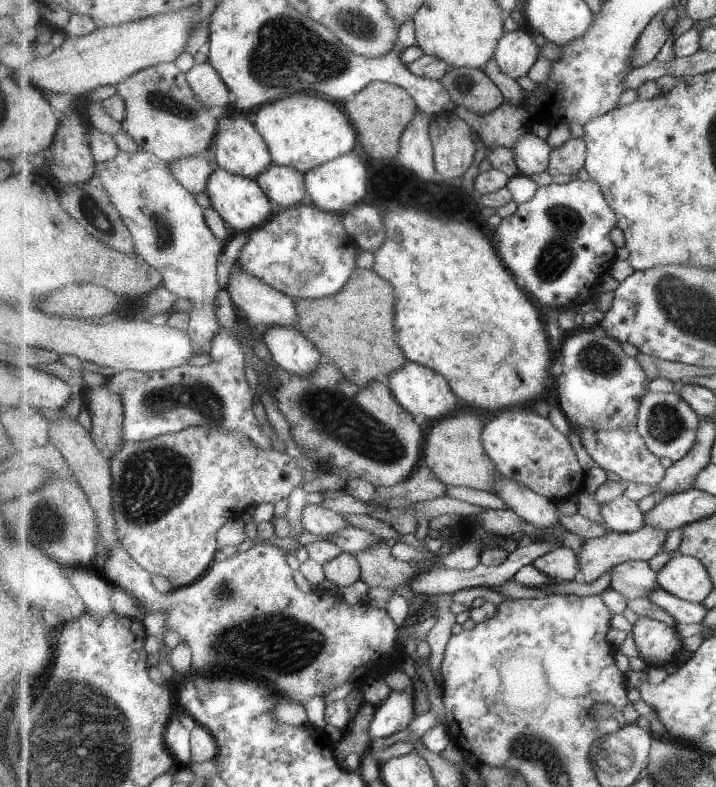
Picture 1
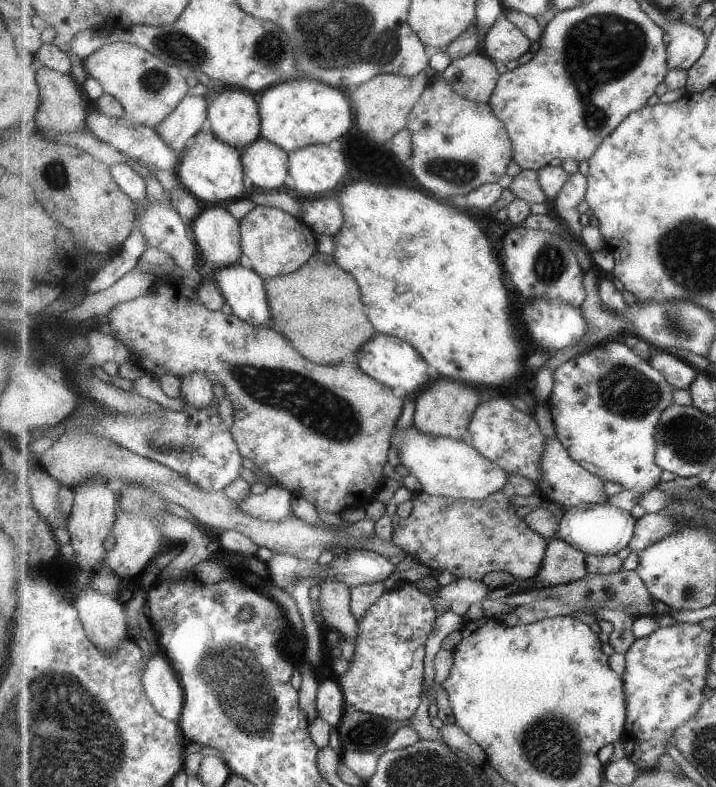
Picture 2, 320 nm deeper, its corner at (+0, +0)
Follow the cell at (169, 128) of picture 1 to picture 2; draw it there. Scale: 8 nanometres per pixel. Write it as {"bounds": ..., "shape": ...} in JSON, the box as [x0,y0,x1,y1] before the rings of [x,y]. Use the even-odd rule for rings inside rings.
{"bounds":[84,41,190,128],"shape":[[[119,41],[104,45],[84,60],[84,66],[90,77],[103,84],[105,93],[115,96],[121,102],[125,110],[125,119],[150,128],[163,124],[165,118],[175,112],[175,108],[190,92],[187,84],[189,72],[129,42]]]}

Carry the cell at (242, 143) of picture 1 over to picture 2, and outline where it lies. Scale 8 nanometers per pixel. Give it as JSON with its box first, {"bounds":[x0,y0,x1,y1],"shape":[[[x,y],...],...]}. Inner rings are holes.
{"bounds":[207,87,262,153],"shape":[[[221,87],[209,106],[207,121],[219,140],[243,153],[262,137],[260,109],[250,92]]]}

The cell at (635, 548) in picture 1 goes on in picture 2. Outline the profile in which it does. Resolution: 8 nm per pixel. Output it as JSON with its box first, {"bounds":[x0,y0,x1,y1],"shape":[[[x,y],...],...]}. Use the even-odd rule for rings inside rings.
{"bounds":[536,538,587,587],"shape":[[[555,538],[547,546],[542,570],[536,578],[545,587],[573,584],[587,576],[587,554],[570,543]]]}

